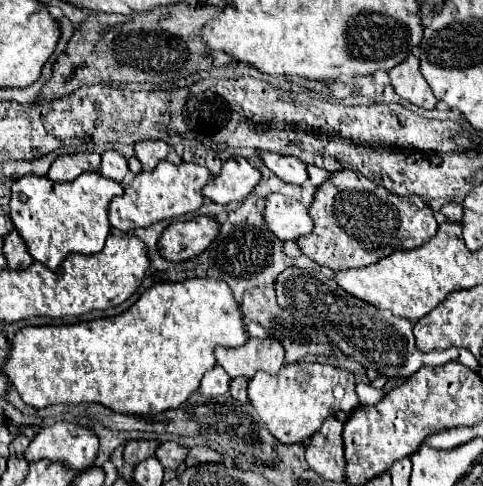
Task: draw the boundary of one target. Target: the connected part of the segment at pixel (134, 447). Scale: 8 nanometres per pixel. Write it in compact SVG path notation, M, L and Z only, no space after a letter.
M140 439L140 441L128 441L124 445L124 461L130 463L130 465L138 465L140 461L148 459L148 457L154 457L156 453L156 447L158 447L158 441L146 441L146 439Z

